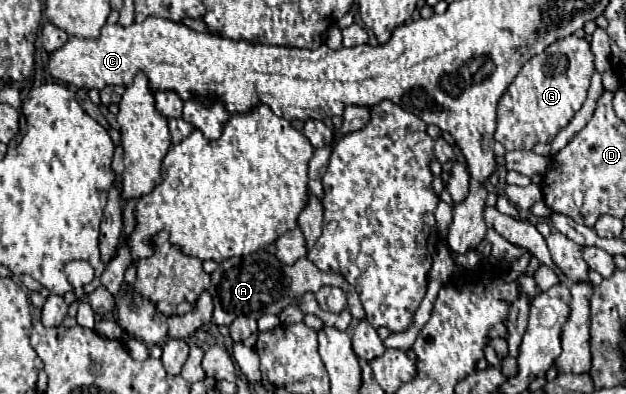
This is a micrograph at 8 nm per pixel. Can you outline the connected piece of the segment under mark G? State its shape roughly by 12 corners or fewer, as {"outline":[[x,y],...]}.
{"outline":[[584,38],[532,56],[498,100],[494,138],[532,150],[582,108]]}

